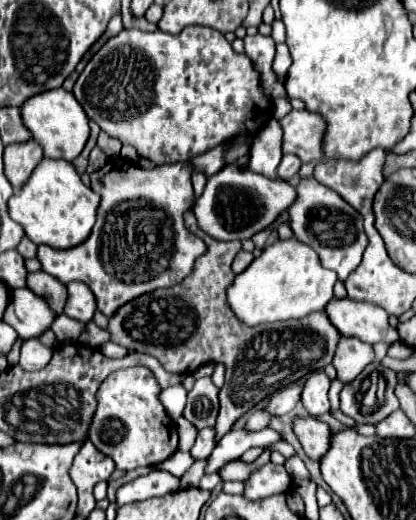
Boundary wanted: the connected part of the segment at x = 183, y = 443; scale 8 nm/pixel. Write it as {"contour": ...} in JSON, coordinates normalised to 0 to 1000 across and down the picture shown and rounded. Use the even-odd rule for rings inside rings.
{"contour":[[[433,800],[428,808],[423,808],[423,823],[428,823],[428,838],[433,838],[433,865],[438,869],[457,869],[457,858],[466,854],[466,846],[471,846],[471,835],[476,835],[476,827],[462,819],[462,812],[452,812],[442,800]]]}

